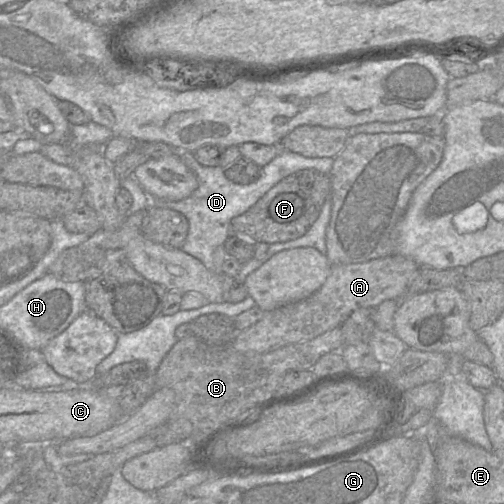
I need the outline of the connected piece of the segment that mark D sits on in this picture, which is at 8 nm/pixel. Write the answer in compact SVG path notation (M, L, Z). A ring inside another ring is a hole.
M281 149L280 153L271 162L261 167L261 174L255 182L240 185L227 179L223 168L200 165L192 152L177 150L172 155L178 155L187 168L193 172L197 178L198 187L189 197L183 200L172 201L149 196L151 207L171 209L186 217L189 230L181 250L200 261L210 270L212 270L214 251L223 246L231 234L230 223L234 217L246 212L273 186L290 174L302 169L315 169L329 175L334 162L334 158L330 157L309 158Z

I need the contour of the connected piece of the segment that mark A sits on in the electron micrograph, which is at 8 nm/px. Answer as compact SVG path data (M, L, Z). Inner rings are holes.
M397 254L367 262L333 265L326 282L318 291L306 299L265 311L263 317L257 323L246 330L240 331L234 345L240 344L243 350L261 354L314 339L341 326L350 314L359 308L376 308L385 300L404 298L407 289L416 279L420 269L421 267L412 259Z

